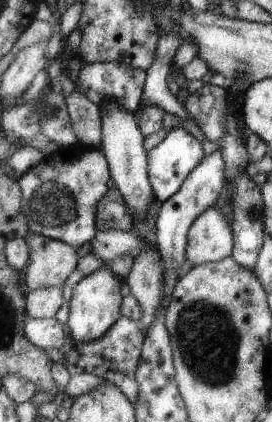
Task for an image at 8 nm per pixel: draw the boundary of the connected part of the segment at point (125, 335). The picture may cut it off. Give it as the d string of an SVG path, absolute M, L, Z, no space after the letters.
M122 317L102 338L90 341L88 344L74 343L67 352L67 367L72 375L92 373L110 383L117 384L133 404L138 392L135 375L144 338L144 329L139 322Z

